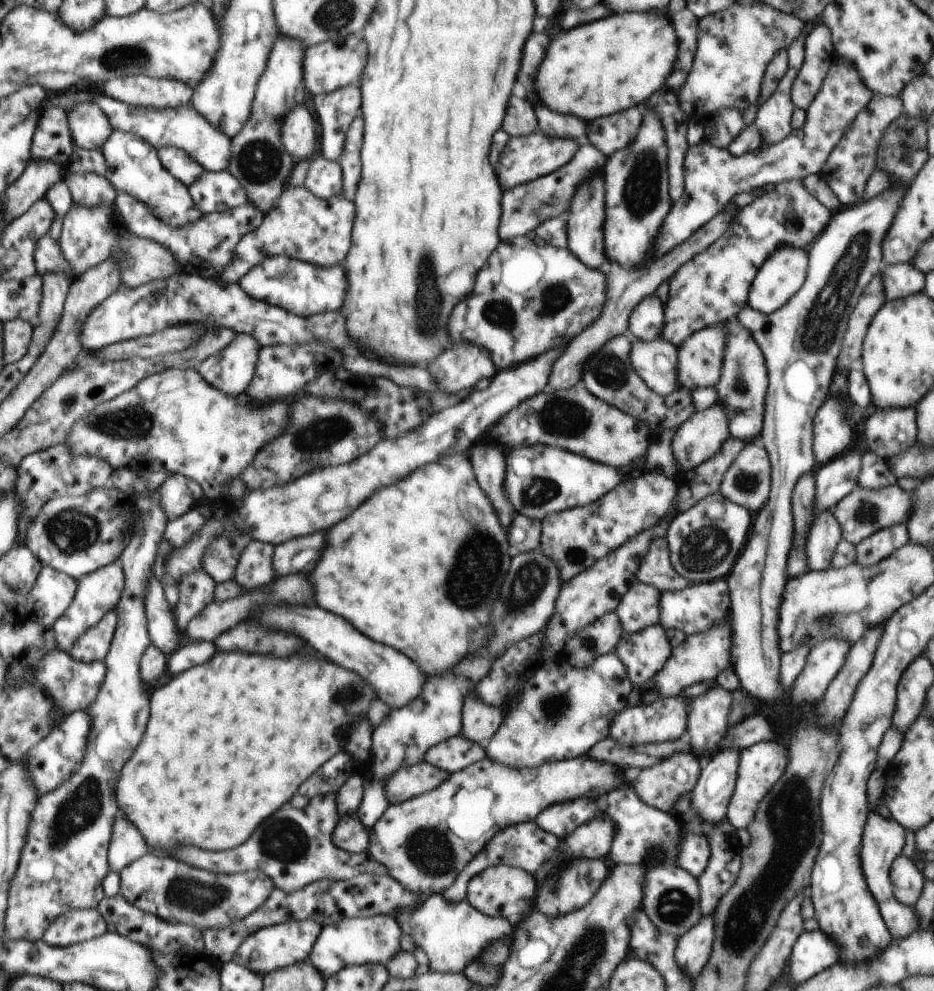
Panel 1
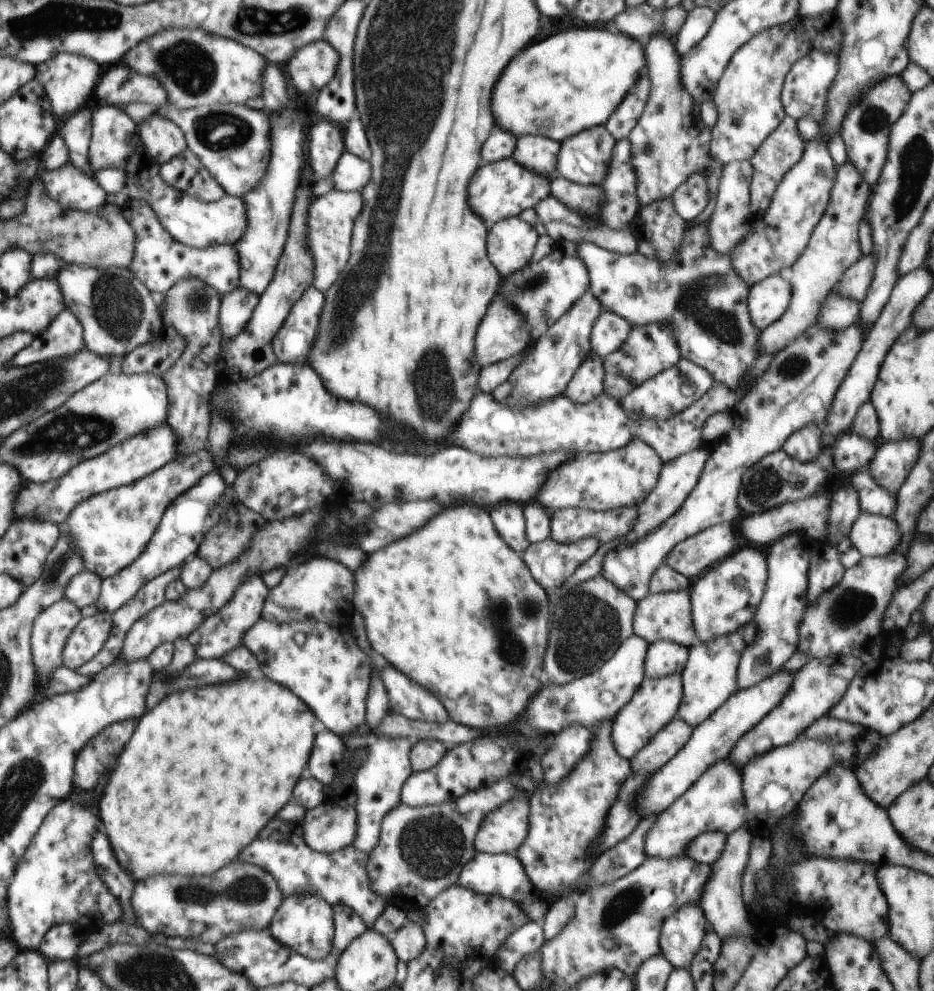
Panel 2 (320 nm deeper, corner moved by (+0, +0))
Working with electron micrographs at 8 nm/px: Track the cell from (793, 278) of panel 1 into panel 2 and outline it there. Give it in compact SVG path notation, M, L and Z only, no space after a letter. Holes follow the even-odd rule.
M779 273L767 276L749 288L747 307L759 331L772 325L786 312L791 296L791 284Z

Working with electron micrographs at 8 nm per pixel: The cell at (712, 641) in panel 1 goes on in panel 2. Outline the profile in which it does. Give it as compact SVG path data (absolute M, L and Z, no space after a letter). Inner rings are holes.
M681 673L662 678L646 677L628 704L625 704L613 718L612 742L618 754L626 760L634 758L650 741L655 734L662 730L674 717L677 716L682 700L683 686Z

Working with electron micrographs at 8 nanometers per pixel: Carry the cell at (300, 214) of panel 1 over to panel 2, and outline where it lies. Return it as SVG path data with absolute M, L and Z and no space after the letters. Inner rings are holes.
M332 189L328 194L314 197L307 217L307 245L314 257L313 285L325 293L348 264L351 238L356 217L362 210L361 191L347 193Z

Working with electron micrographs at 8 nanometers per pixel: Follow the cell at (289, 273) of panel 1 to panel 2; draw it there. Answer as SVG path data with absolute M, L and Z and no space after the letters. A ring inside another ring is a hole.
M242 288L222 296L219 325L226 339L235 339L246 328L259 300L257 294Z

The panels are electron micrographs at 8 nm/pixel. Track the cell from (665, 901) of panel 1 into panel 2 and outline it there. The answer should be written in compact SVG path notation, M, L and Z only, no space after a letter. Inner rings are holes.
M689 903L668 917L659 933L660 953L674 969L689 969L708 929L703 910Z

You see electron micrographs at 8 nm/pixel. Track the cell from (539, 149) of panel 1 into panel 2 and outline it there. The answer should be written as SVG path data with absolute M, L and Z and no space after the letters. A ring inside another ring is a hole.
M512 157L502 162L486 164L476 170L474 178L468 186L468 198L470 208L478 216L482 216L484 222L498 222L518 215L526 208L535 208L541 200L551 194L550 178L537 175L533 171L526 170L520 166Z

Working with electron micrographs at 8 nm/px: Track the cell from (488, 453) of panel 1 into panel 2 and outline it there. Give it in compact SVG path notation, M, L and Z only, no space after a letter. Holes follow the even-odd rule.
M506 502L491 508L490 514L502 540L517 553L524 553L531 542L526 536L523 506Z

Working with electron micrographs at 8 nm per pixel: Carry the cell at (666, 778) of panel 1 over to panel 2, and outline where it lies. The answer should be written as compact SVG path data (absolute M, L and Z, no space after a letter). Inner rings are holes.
M676 716L659 730L636 756L630 760L634 772L652 772L661 769L690 740L693 726Z

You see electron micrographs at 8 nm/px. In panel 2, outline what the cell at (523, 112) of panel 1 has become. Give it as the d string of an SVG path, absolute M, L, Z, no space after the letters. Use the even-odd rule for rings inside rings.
M536 135L517 137L512 158L526 170L544 175L550 180L558 175L557 158L561 144L558 141Z

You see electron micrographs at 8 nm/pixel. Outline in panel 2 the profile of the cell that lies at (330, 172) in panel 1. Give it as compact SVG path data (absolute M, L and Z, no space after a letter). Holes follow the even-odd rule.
M344 150L331 174L334 189L339 191L361 191L370 182L370 162Z

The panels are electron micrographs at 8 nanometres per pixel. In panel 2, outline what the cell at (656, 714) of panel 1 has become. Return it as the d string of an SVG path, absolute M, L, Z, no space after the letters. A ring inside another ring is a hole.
M738 630L710 642L698 642L689 648L689 657L681 672L683 694L678 717L692 724L693 728L697 727L734 694L738 664L745 645L742 630Z

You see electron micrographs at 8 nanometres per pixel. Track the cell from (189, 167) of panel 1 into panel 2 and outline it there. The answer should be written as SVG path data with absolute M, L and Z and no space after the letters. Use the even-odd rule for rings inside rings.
M147 112L138 122L142 147L158 164L173 160L188 148L184 133L172 120Z

